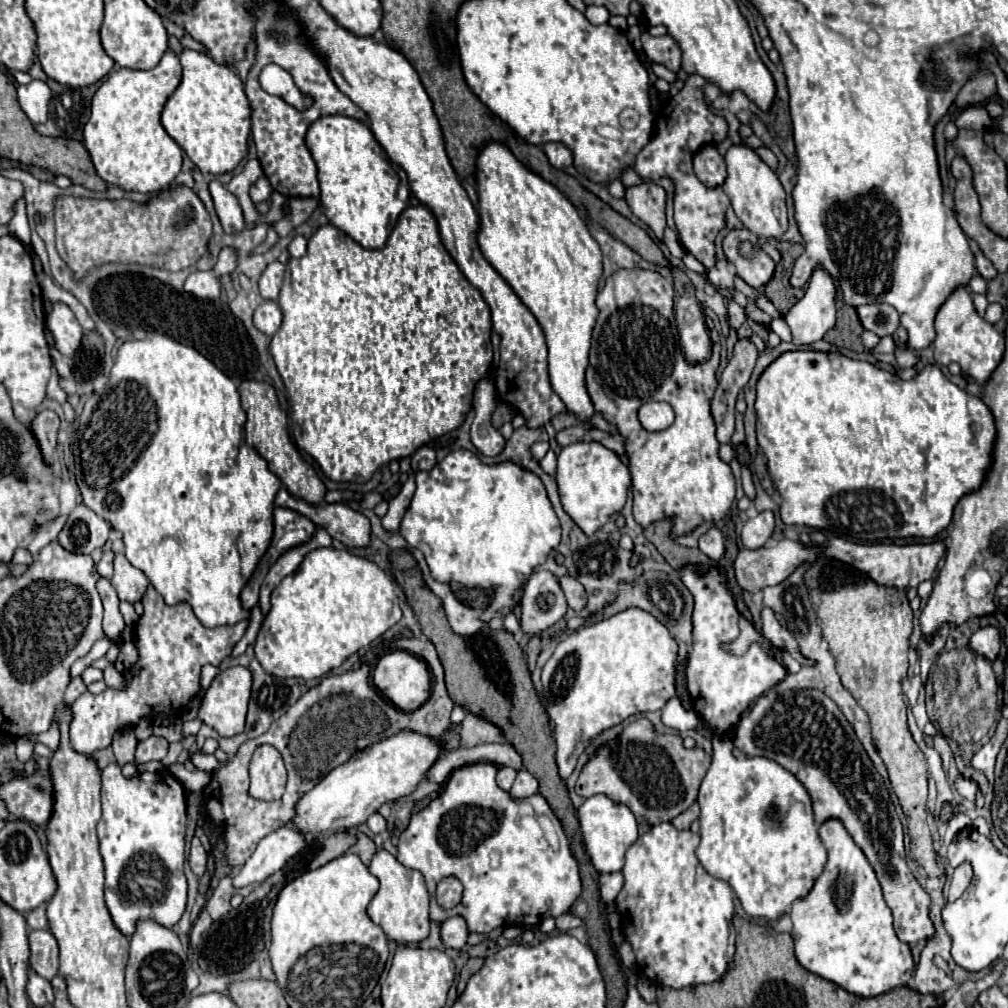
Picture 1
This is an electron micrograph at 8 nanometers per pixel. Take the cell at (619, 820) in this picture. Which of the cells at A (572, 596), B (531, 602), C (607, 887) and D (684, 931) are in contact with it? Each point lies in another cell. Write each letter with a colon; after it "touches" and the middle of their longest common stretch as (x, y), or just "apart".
A: apart
B: apart
C: touches (610, 872)
D: touches (626, 851)

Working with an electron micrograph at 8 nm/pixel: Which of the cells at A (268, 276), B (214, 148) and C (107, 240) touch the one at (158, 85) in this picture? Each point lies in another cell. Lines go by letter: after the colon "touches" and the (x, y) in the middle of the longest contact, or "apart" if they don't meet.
A: apart
B: touches (165, 104)
C: touches (163, 190)

